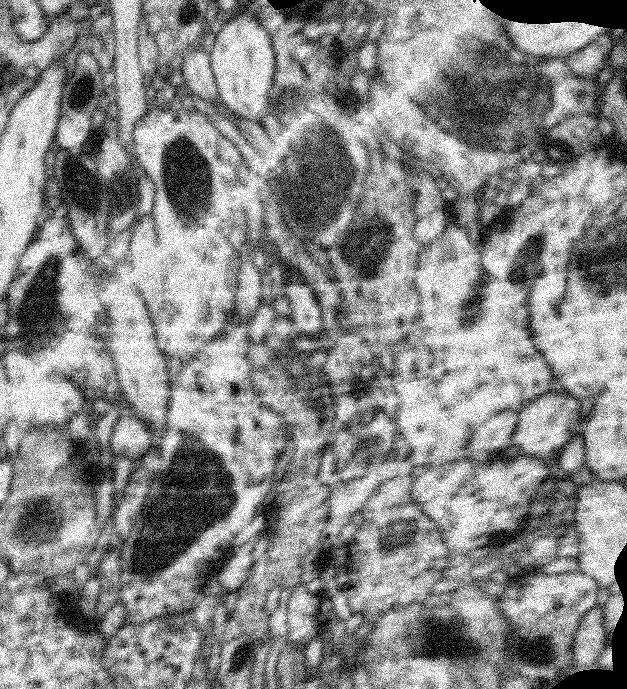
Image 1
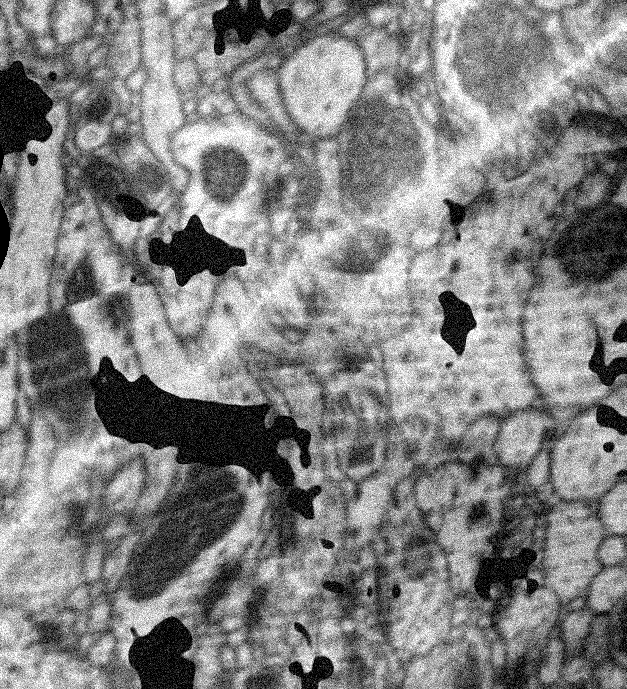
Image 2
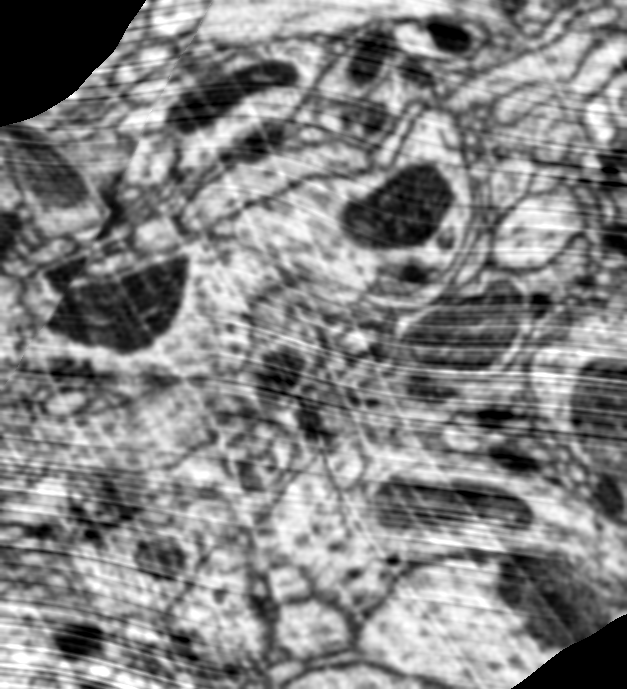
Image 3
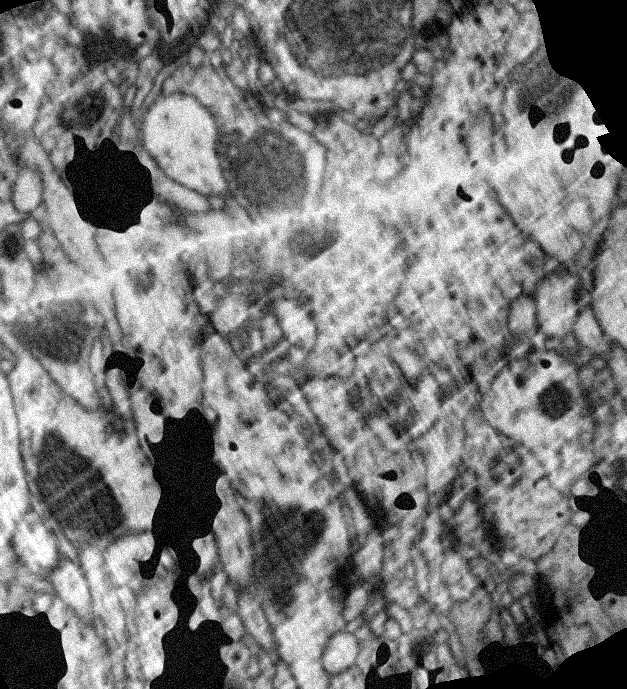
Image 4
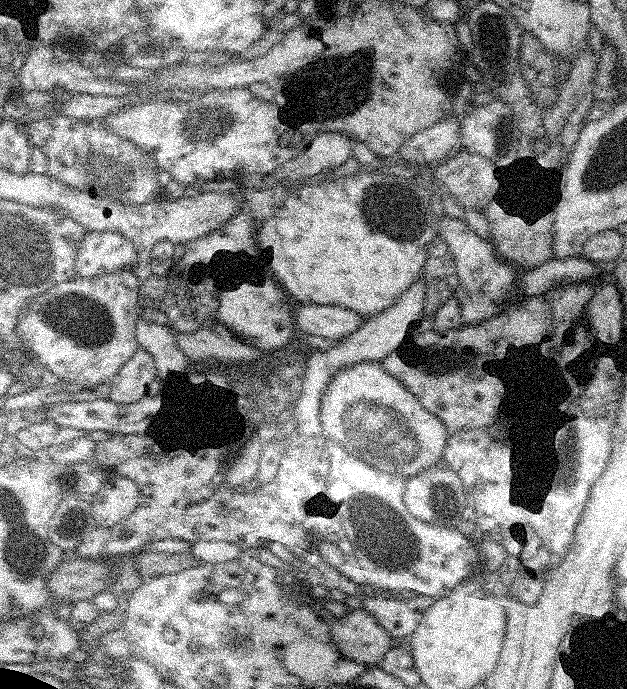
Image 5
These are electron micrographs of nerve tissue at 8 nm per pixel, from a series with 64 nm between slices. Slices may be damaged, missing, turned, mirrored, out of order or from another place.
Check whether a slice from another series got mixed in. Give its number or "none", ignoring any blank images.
5

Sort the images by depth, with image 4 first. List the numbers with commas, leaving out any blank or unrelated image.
4, 2, 1, 3

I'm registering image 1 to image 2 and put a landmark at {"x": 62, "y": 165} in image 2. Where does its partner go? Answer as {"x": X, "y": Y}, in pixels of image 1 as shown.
{"x": 41, "y": 169}

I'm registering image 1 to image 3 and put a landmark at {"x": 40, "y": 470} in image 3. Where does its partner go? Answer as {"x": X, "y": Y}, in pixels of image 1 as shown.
{"x": 280, "y": 608}

